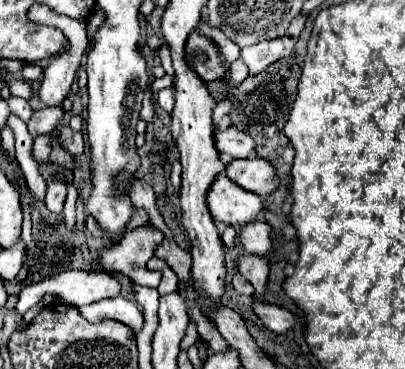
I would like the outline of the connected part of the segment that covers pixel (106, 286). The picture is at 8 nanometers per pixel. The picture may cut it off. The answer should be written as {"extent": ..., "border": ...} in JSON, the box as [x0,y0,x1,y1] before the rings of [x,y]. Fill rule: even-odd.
{"extent":[16,270,120,316],"border":[[[66,270],[66,272],[60,272],[56,276],[50,276],[38,284],[30,284],[30,286],[24,286],[22,292],[20,292],[20,300],[16,304],[16,312],[20,316],[26,314],[26,310],[34,304],[40,302],[40,298],[44,294],[54,294],[58,296],[62,302],[66,304],[72,304],[72,306],[86,306],[86,304],[92,304],[92,302],[98,302],[98,300],[104,300],[104,298],[116,298],[120,294],[120,282],[106,274],[106,272],[96,272],[96,270]]]}

